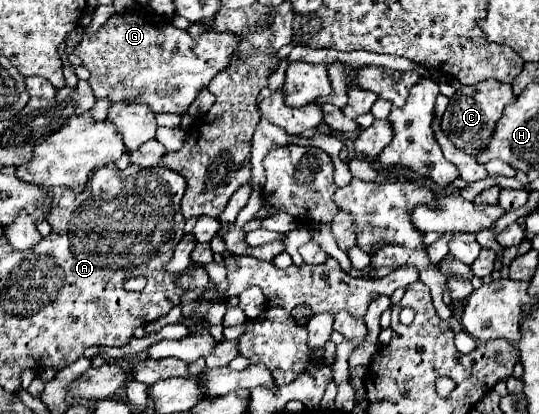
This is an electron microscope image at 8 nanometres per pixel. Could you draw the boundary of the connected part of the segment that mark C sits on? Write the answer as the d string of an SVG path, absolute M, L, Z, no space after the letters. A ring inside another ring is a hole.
M485 80L475 86L463 86L449 100L449 106L441 118L441 130L455 146L459 146L459 150L477 158L487 148L487 142L491 142L491 134L495 134L495 122L499 122L505 106L511 102L515 102L515 94L509 84Z

